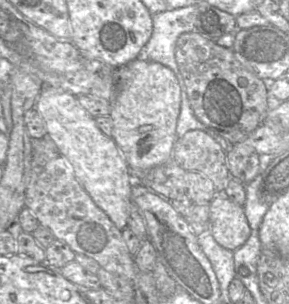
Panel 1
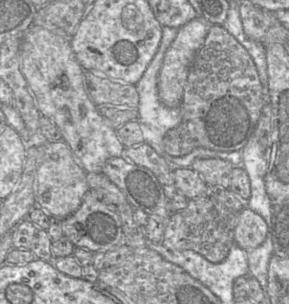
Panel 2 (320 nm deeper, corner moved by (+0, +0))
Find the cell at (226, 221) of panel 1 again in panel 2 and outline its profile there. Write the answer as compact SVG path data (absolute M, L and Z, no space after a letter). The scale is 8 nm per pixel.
M249 208L242 209L234 231L234 242L245 251L251 251L261 245L268 233L264 219Z

